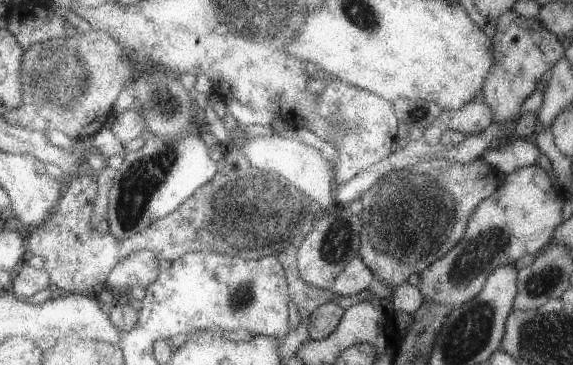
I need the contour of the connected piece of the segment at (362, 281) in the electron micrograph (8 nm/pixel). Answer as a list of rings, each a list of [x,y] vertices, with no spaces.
[[[358,253],[345,266],[340,276],[332,282],[330,289],[336,294],[349,296],[370,288],[376,280],[373,272],[364,264],[362,257]]]

